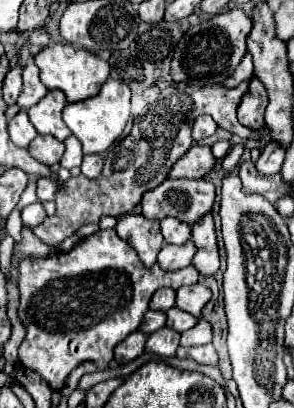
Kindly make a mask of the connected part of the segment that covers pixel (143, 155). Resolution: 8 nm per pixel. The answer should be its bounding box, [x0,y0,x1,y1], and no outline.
[31,82,263,246]

